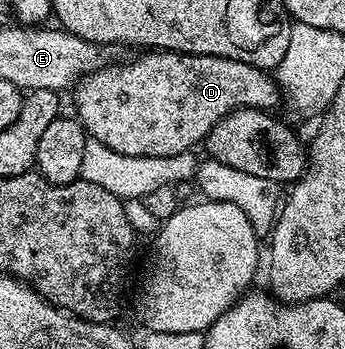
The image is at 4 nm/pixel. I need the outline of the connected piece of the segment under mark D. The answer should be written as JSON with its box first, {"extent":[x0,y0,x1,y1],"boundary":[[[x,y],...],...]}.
{"extent":[73,51,280,156],"boundary":[[[146,51],[141,54],[143,57],[135,59],[131,65],[113,65],[107,63],[101,69],[97,69],[82,78],[77,85],[73,86],[74,105],[78,108],[76,112],[77,120],[82,122],[82,128],[86,130],[91,138],[98,140],[112,151],[120,152],[122,155],[130,156],[176,156],[181,152],[188,152],[195,148],[194,145],[201,146],[205,142],[206,136],[220,123],[224,115],[228,115],[237,109],[265,109],[273,110],[274,104],[279,104],[280,90],[278,82],[265,69],[257,69],[248,63],[240,63],[236,59],[224,59],[223,57],[213,57],[212,55],[196,55],[195,53],[167,53],[165,51]]]}

